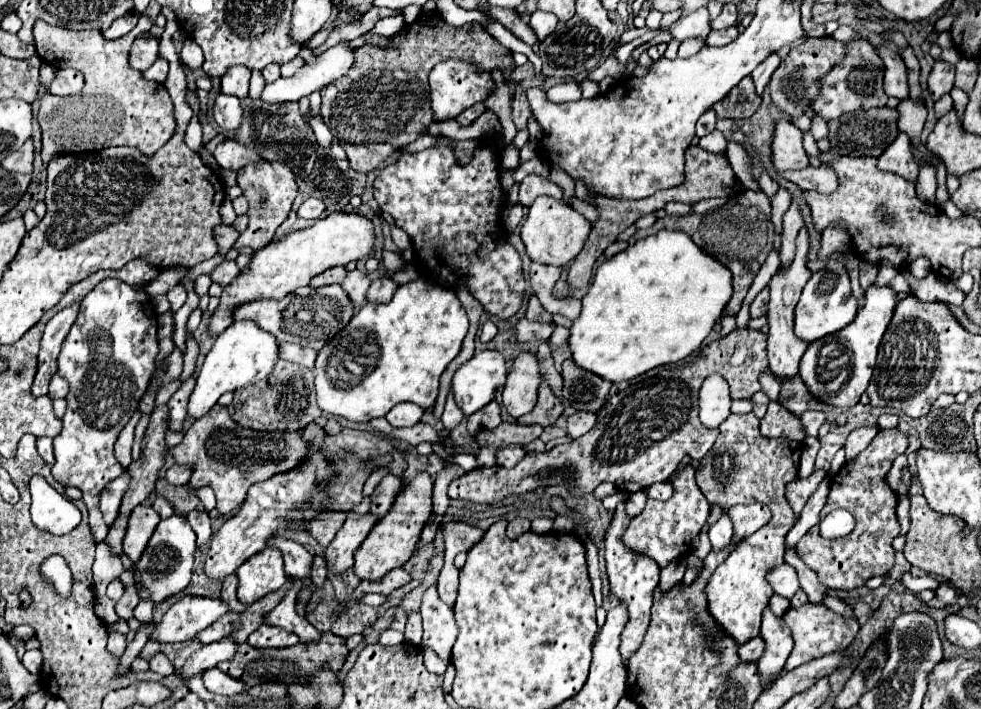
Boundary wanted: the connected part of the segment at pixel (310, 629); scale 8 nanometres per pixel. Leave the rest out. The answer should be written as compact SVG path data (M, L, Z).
M295 578L293 587L285 593L281 603L265 617L265 623L279 625L279 627L295 633L301 643L319 643L321 633L303 615L297 615L297 611L295 611L297 591L301 591L301 579Z

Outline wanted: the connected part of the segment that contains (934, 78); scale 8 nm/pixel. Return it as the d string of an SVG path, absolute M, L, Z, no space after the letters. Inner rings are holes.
M937 61L929 73L929 93L933 101L937 101L941 95L949 93L953 89L955 79L955 67L943 61Z

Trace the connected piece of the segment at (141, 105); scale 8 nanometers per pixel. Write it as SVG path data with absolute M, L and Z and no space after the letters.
M141 15L139 23L127 35L107 41L101 31L85 29L71 31L37 21L33 27L37 55L55 67L73 67L83 73L83 91L69 97L41 97L39 109L45 119L41 123L41 157L43 167L49 165L53 155L101 151L105 147L127 145L141 149L143 155L153 155L161 149L175 131L173 103L165 85L147 81L139 71L129 67L129 49L137 35L153 27L151 17Z

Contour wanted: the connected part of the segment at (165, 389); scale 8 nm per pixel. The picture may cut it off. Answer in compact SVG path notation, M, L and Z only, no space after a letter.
M178 377L172 383L163 386L158 391L155 398L155 407L159 405L167 404L172 395L177 391L177 389L181 386L180 377Z

